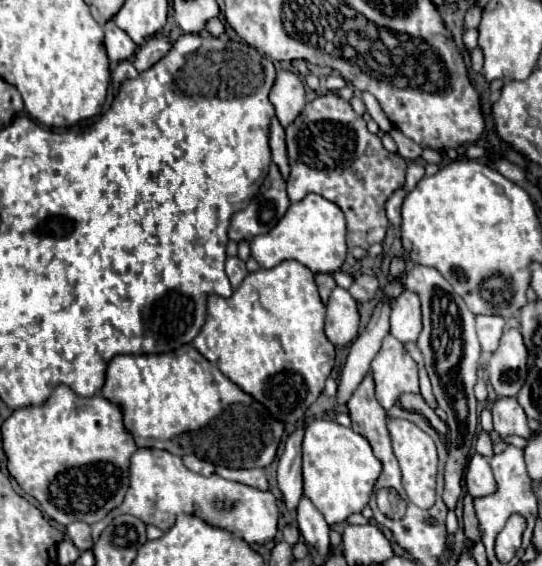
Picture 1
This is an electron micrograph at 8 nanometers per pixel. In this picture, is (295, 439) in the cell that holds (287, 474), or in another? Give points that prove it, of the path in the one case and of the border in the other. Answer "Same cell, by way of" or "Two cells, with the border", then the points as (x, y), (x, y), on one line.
Same cell, by way of (284, 473)

